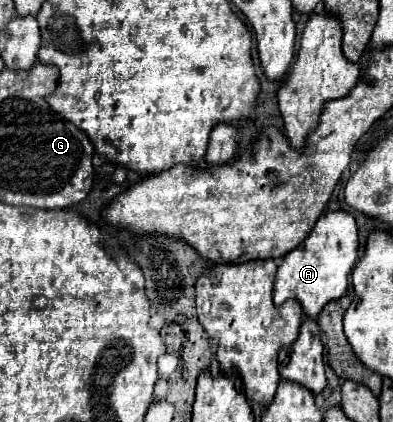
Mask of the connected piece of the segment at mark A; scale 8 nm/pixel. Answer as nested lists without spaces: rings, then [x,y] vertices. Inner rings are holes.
[[[343,209],[323,211],[317,219],[311,233],[299,243],[293,251],[283,257],[283,263],[277,267],[275,285],[273,285],[273,303],[281,305],[289,297],[295,297],[307,317],[317,319],[319,311],[331,299],[339,299],[347,291],[347,279],[357,263],[357,225],[355,217]]]

